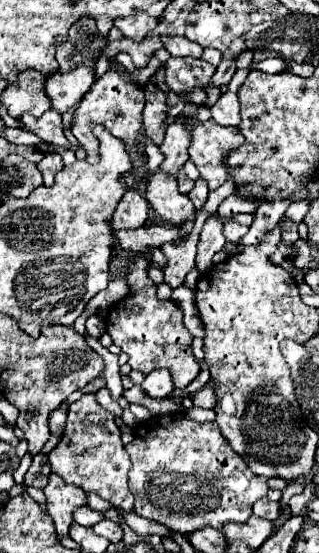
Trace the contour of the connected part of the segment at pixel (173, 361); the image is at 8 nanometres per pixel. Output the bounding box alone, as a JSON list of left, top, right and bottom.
[107,257,201,389]

